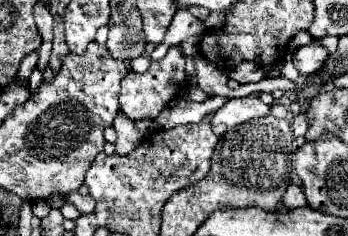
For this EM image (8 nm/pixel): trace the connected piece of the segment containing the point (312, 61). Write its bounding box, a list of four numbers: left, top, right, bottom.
[294,41,330,75]

